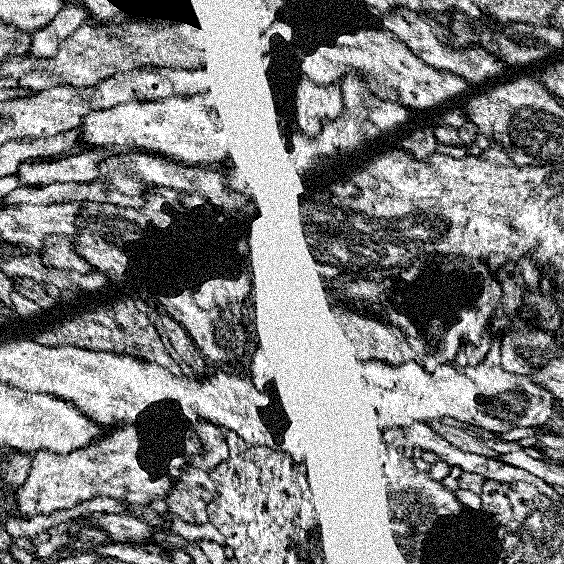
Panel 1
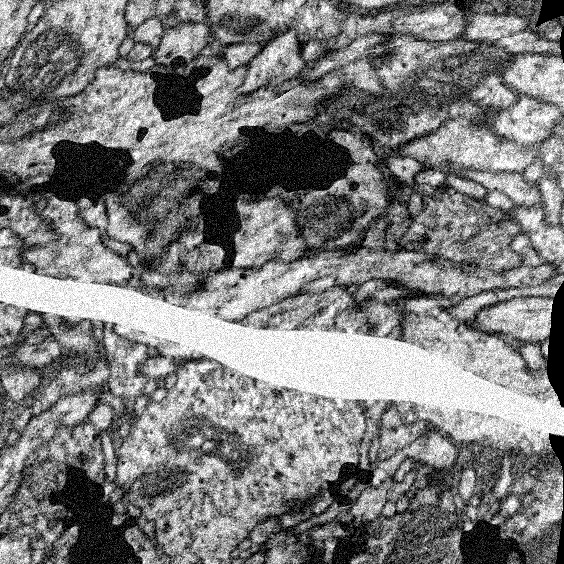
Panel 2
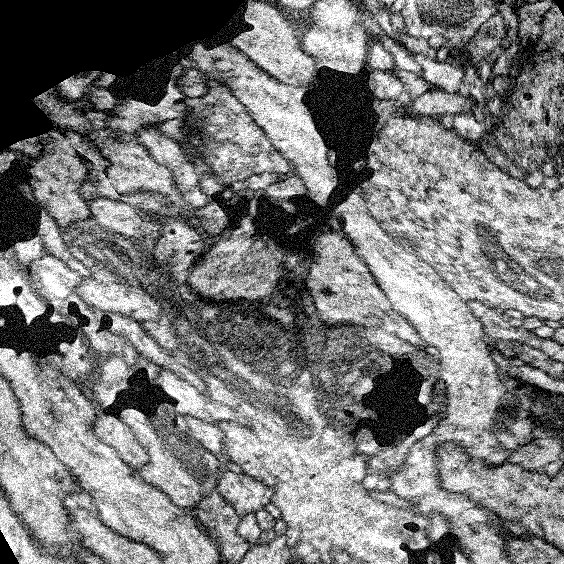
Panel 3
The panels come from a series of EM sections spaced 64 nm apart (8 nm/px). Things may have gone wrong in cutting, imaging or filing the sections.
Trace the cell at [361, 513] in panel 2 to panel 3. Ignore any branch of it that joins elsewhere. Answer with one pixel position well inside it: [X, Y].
[444, 75]

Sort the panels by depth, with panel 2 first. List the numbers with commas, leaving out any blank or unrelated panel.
2, 3, 1

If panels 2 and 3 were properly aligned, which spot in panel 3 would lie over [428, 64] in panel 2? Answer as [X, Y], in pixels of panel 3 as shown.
[112, 270]

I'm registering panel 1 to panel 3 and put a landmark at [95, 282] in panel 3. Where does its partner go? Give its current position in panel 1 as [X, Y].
[137, 204]

